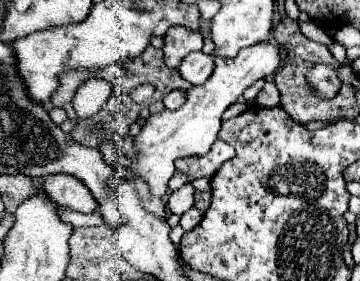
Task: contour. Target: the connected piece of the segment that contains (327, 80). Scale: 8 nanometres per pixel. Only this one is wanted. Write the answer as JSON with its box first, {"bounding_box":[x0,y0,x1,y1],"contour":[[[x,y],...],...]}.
{"bounding_box":[308,66,342,98],"contour":[[[314,66],[308,72],[308,80],[316,88],[318,96],[322,96],[322,98],[336,96],[336,92],[340,90],[342,85],[341,80],[336,74],[336,70],[330,68],[330,66]]]}

